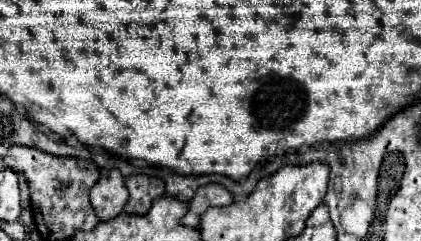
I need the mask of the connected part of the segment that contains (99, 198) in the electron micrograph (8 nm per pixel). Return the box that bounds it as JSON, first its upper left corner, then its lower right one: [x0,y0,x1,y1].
[91,168,129,220]

